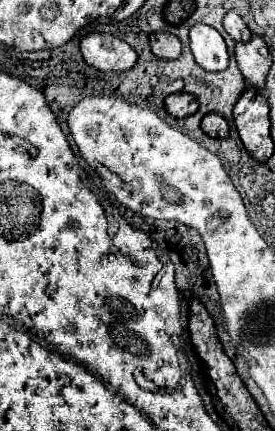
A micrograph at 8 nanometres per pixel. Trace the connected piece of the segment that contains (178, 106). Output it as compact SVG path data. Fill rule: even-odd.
M179 92L179 94L171 94L171 96L165 98L165 108L175 118L187 118L187 116L197 112L199 104L191 94Z

